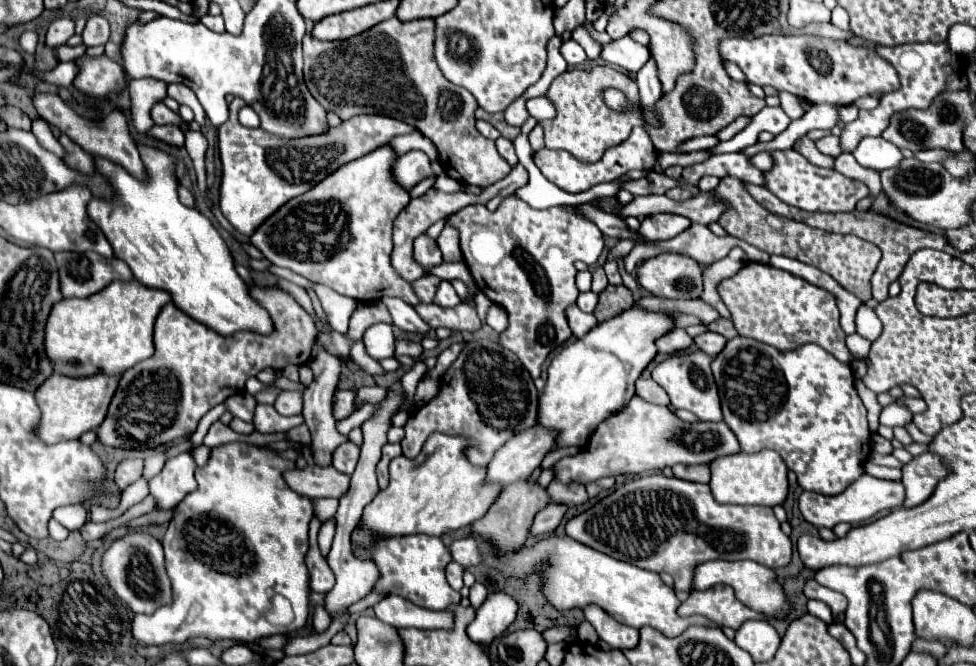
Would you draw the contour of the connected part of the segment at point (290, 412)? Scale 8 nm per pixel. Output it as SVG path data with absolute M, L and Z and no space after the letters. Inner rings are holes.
M281 392L275 400L275 410L283 416L297 416L301 408L301 392Z

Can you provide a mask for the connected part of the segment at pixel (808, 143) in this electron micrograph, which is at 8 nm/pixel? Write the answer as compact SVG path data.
M803 136L803 138L799 138L797 142L795 142L795 146L793 146L797 152L801 152L807 160L811 160L813 164L817 164L817 166L823 166L823 168L833 168L833 162L835 162L835 158L833 156L825 156L825 154L821 154L819 150L817 150L817 146L815 146L815 142L813 140L809 140L807 136Z

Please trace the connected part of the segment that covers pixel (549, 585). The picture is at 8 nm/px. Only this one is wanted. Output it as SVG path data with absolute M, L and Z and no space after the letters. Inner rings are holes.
M549 536L535 544L533 548L523 548L513 558L509 558L505 564L499 564L493 548L477 538L483 564L489 568L497 568L501 574L511 576L517 574L523 578L525 574L533 570L543 570L545 574L545 596L549 596L549 602L557 606L557 610L569 610L569 608L583 608L587 604L597 604L603 610L607 610L615 620L633 626L633 628L643 628L651 626L659 630L665 636L679 636L685 632L689 626L705 626L705 628L721 628L715 622L711 622L705 616L689 616L683 618L677 614L679 608L679 598L675 596L675 590L667 586L659 574L653 574L649 570L641 570L633 564L615 560L611 556L605 556L589 546L583 546L581 542L575 542L569 536Z

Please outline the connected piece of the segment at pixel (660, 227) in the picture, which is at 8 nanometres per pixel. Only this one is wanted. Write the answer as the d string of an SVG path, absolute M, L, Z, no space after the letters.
M657 214L657 216L647 216L641 222L639 234L645 236L645 240L669 240L677 234L681 234L683 230L687 230L691 226L689 218L677 216L677 214Z

